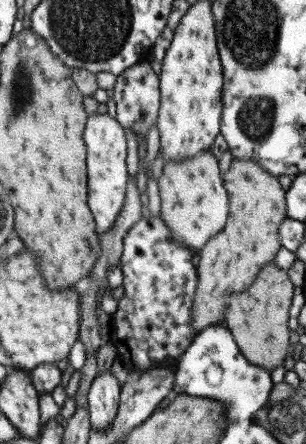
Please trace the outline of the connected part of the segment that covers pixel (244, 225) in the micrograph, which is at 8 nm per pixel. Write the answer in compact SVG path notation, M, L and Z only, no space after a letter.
M233 158L229 170L223 176L223 186L229 198L229 217L225 228L211 236L205 247L196 253L196 271L198 272L198 285L194 294L193 307L191 307L191 321L194 333L200 333L204 328L219 324L225 312L227 296L233 293L246 291L259 275L260 270L273 261L281 248L279 242L279 225L286 218L286 191L283 190L278 178L273 178L271 173L265 172L255 161L244 161Z

